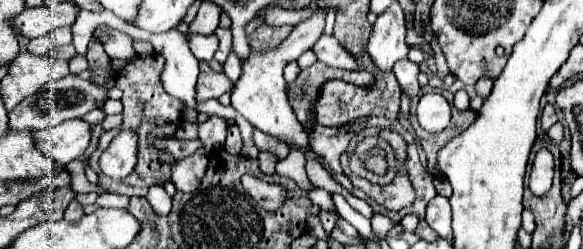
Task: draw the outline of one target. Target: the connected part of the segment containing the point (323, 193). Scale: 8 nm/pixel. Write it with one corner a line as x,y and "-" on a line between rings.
311,184
311,190
307,192
307,196
309,196
309,200
311,200
313,204
319,204
319,206
325,208
325,210
335,210
335,208
333,208
333,202
331,202
331,194
329,194
327,190

